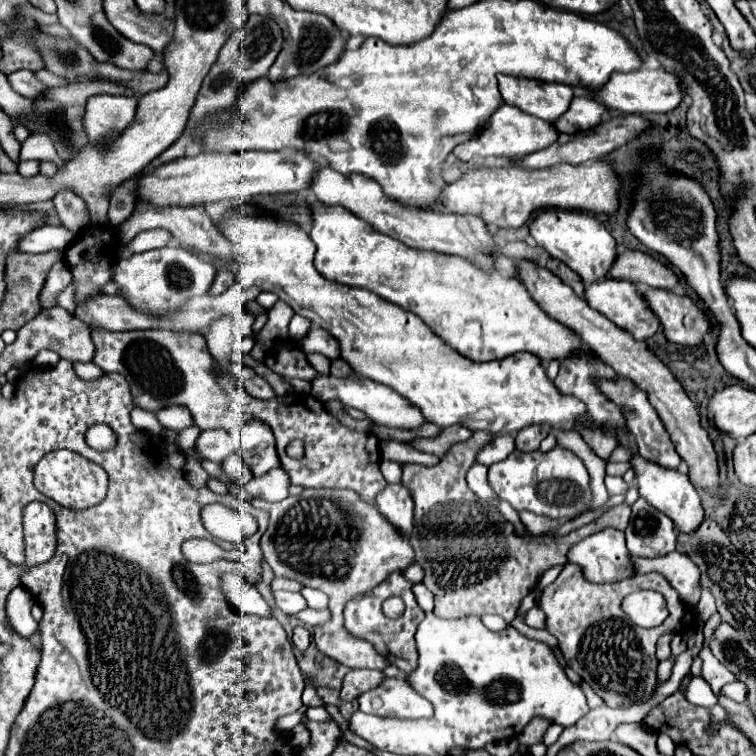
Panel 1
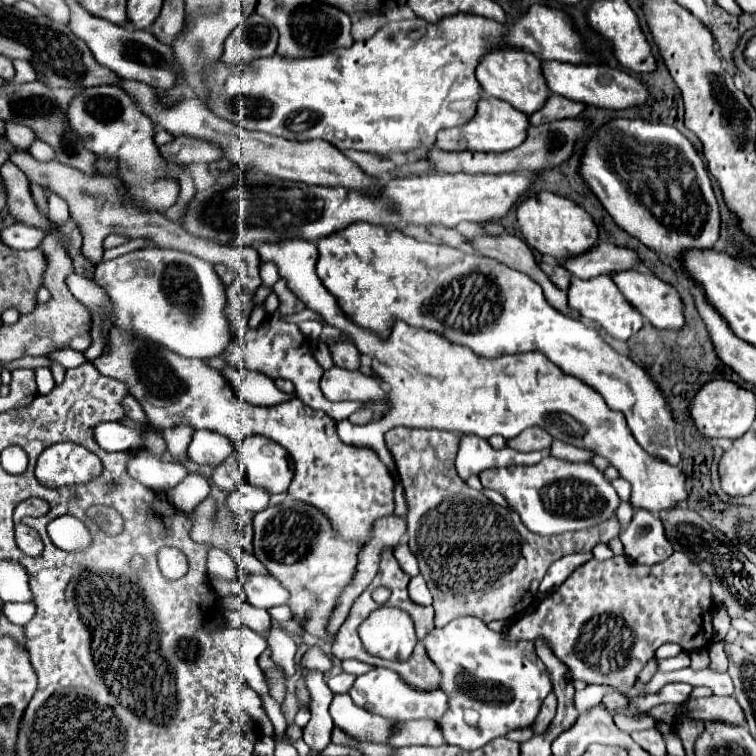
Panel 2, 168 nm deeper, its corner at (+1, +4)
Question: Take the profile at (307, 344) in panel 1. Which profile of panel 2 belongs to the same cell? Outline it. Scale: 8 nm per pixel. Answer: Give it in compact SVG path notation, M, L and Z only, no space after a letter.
M336 342L336 344L330 344L328 348L336 366L346 370L358 370L360 354L352 342Z

